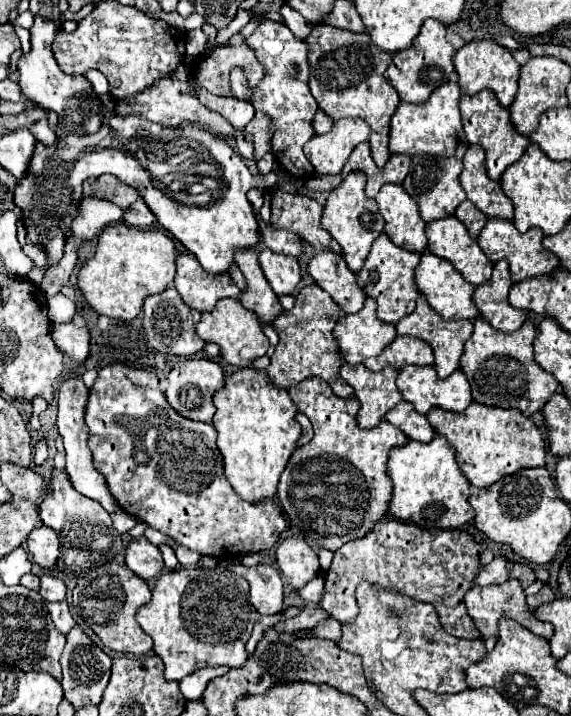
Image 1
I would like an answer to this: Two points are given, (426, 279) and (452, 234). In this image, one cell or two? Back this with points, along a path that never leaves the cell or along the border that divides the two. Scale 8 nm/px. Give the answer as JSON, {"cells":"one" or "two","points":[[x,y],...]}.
{"cells":"two","points":[[426,251],[431,252],[435,256],[446,258],[446,261],[453,263],[458,273],[462,274]]}

